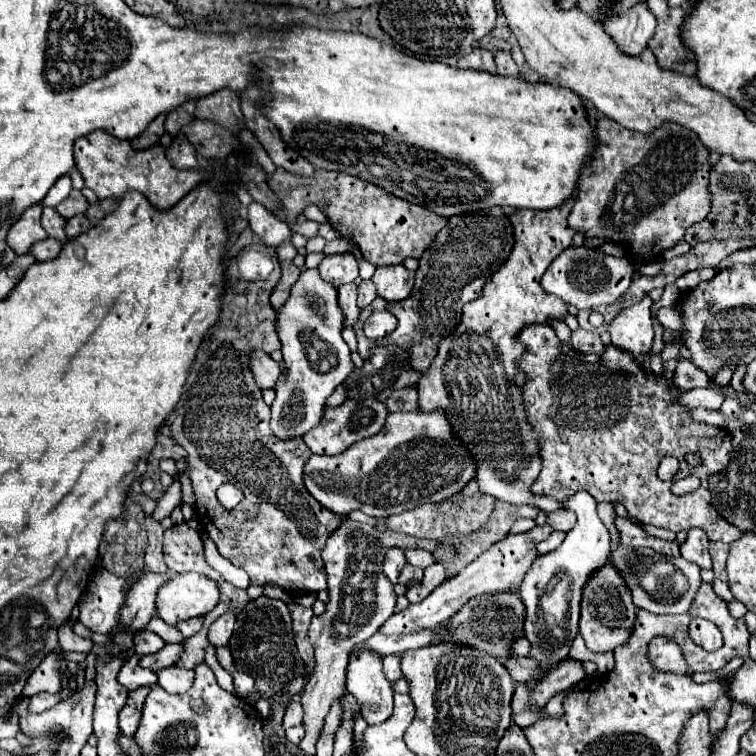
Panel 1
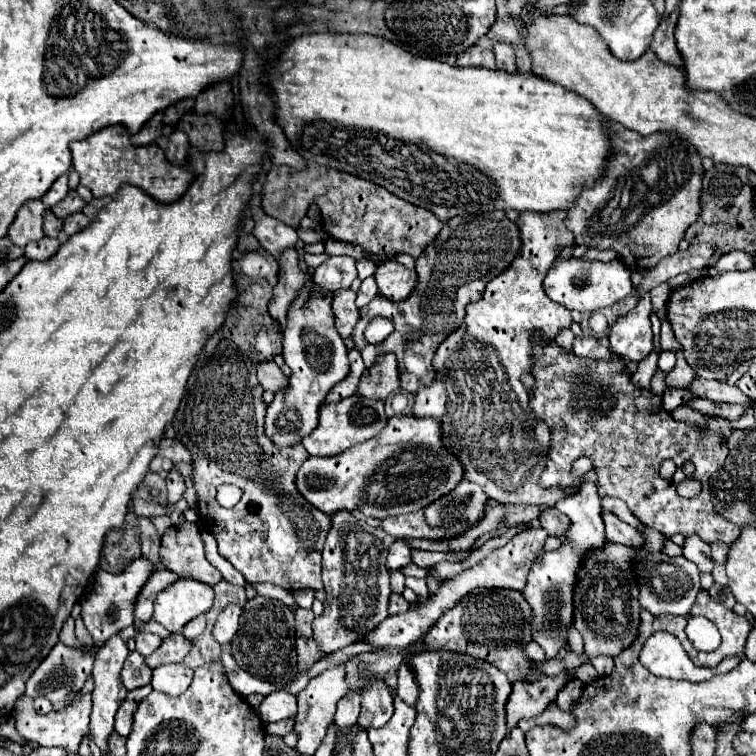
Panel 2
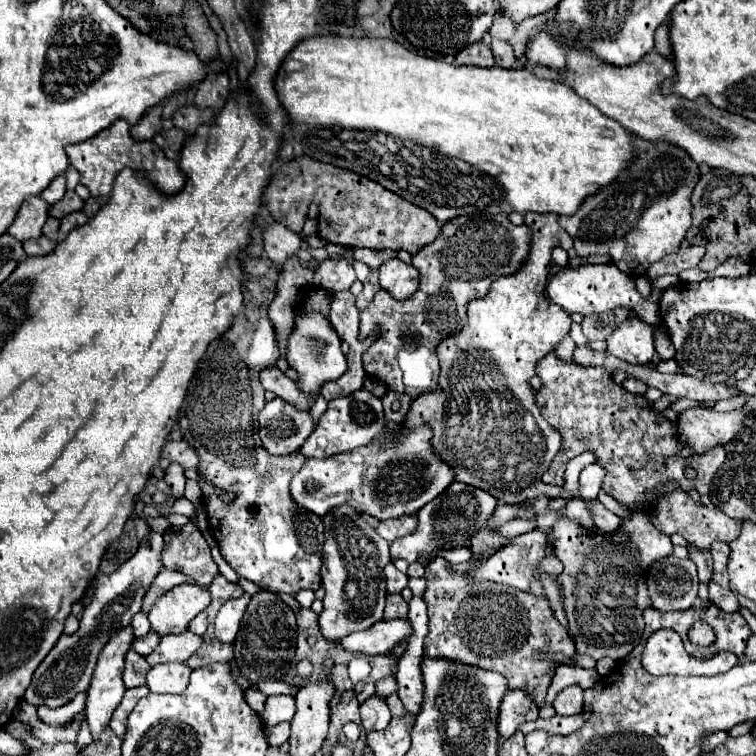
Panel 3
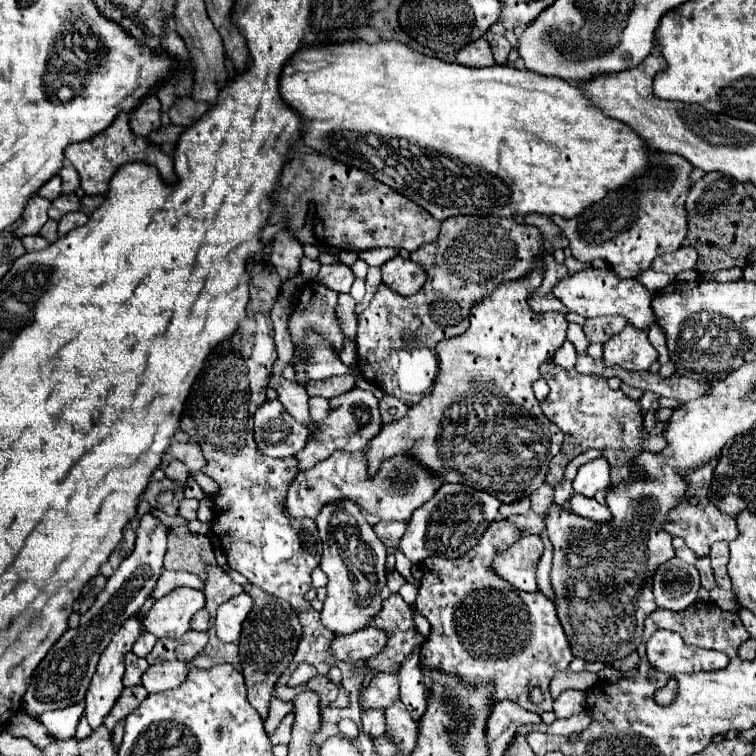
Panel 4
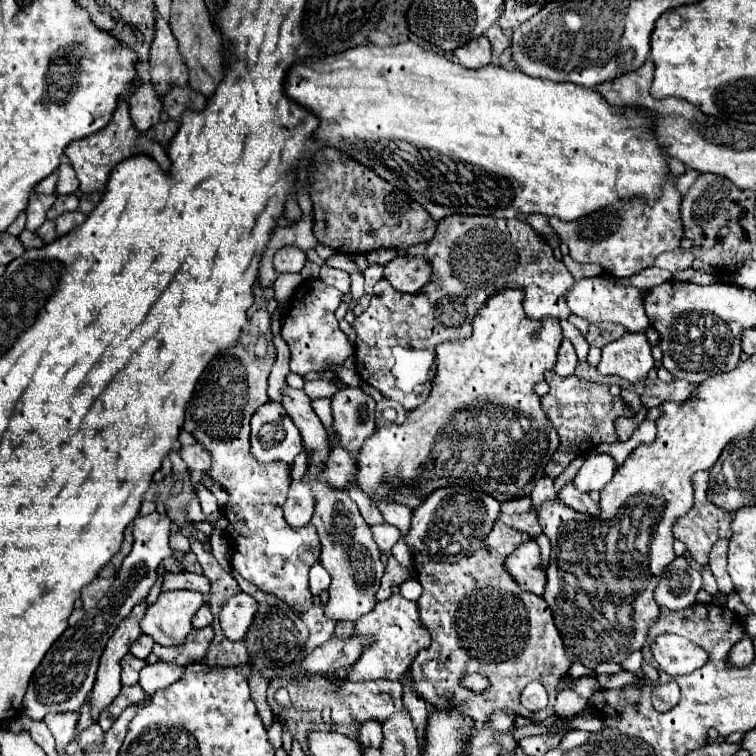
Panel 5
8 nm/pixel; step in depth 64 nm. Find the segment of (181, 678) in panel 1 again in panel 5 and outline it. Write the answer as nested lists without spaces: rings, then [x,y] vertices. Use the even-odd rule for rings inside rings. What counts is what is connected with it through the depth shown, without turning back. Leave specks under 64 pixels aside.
[[[156,662],[156,664],[146,664],[140,670],[140,686],[146,694],[154,694],[160,688],[166,688],[174,684],[182,676],[182,668],[176,664],[168,662]]]

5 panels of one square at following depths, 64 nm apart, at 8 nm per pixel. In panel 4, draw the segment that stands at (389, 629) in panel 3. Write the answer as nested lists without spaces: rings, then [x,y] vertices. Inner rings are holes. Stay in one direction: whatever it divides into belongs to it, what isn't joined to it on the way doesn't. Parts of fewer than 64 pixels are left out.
[[[366,626],[354,634],[340,634],[330,644],[330,656],[342,662],[360,662],[378,654],[386,644],[386,636],[376,626]]]

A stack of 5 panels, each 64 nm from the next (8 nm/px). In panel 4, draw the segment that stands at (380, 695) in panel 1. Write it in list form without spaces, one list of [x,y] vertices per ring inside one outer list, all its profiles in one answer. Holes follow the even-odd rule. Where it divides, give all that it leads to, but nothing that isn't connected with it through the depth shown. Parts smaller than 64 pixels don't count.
[[[366,710],[362,712],[362,730],[374,740],[378,734],[384,734],[384,712]]]

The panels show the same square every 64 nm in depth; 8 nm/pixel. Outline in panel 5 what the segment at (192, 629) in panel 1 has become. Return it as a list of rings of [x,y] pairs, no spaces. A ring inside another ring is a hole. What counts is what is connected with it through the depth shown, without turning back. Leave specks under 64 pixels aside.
[[[204,604],[204,606],[194,614],[192,626],[194,626],[194,628],[204,628],[204,626],[208,626],[208,624],[212,624],[212,612],[210,612],[210,606]]]

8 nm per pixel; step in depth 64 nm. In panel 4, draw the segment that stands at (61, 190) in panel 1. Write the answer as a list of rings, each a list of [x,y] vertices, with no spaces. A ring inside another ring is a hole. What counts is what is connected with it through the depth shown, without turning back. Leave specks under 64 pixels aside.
[[[60,176],[50,178],[50,180],[48,180],[40,190],[38,190],[38,194],[40,194],[40,196],[44,196],[44,198],[48,198],[48,200],[58,198],[58,196],[60,196],[60,192],[62,192],[62,188],[60,188]]]

